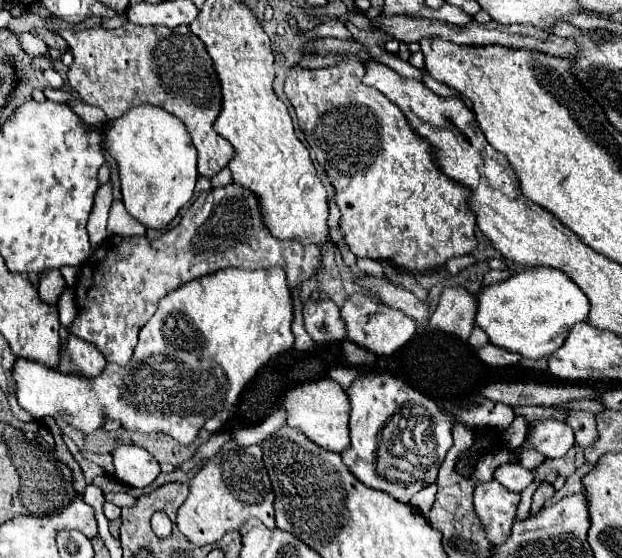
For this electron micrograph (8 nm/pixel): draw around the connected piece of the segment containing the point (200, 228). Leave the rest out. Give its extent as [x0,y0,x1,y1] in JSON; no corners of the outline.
[69,183,321,367]

